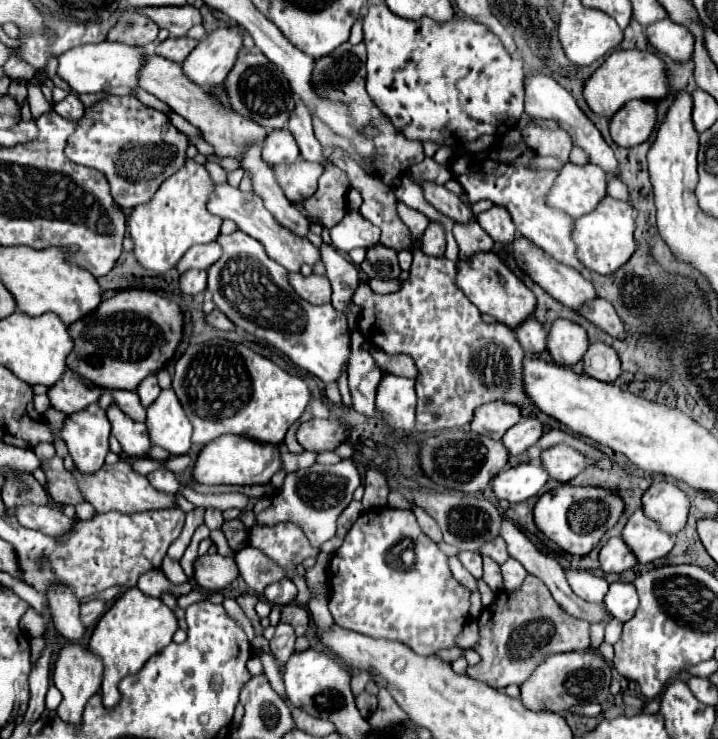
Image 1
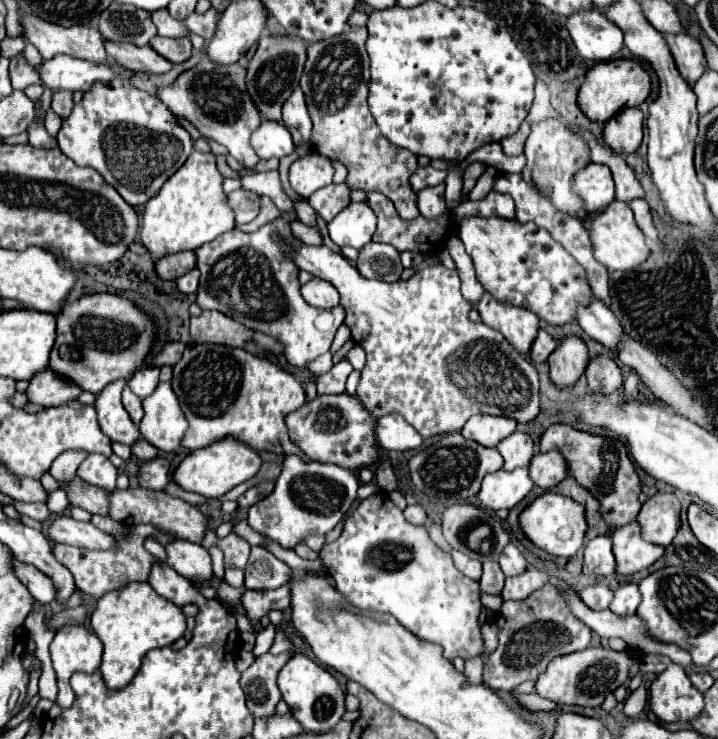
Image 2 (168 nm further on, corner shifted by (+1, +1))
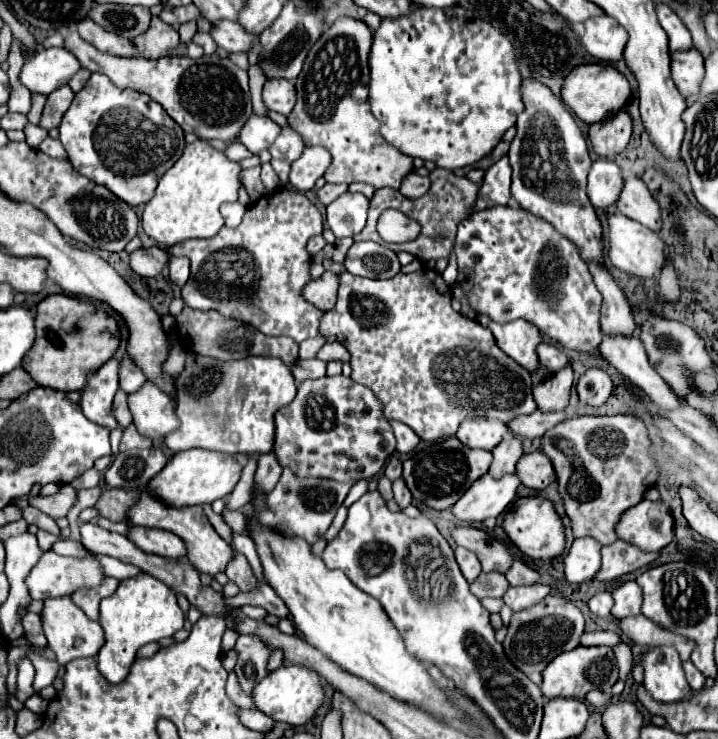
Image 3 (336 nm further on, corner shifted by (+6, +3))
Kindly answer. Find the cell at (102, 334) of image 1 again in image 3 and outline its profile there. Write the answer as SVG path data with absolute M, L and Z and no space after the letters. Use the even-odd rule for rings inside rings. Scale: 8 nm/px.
M66 294L48 296L38 304L36 330L36 346L24 358L24 370L36 378L38 386L60 392L84 390L88 374L106 364L120 344L120 328L110 312L84 298Z

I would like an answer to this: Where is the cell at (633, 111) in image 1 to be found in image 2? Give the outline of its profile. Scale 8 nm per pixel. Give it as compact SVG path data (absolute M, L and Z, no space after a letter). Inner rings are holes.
M625 108L603 128L603 142L617 154L633 154L643 138L643 112Z

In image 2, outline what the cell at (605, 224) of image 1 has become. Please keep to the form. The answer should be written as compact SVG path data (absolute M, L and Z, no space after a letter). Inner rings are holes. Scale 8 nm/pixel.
M611 202L591 224L591 242L595 248L595 258L605 264L609 270L633 270L637 264L643 264L649 256L649 246L645 244L645 236L635 224L633 212L625 202Z

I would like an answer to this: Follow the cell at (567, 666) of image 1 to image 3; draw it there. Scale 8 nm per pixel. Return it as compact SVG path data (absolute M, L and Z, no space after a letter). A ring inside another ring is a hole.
M578 646L572 652L558 654L542 672L542 694L552 698L578 698L584 700L584 696L590 690L610 690L618 680L618 662L614 658L612 648L608 646Z

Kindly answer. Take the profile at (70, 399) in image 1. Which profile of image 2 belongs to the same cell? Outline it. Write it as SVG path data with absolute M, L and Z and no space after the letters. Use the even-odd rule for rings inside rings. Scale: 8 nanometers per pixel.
M45 370L45 372L37 372L37 376L33 376L33 380L29 380L29 388L25 390L27 400L35 402L43 408L49 406L61 406L67 400L73 400L81 394L81 388L77 388L75 384L67 382L65 378L57 376L53 370Z

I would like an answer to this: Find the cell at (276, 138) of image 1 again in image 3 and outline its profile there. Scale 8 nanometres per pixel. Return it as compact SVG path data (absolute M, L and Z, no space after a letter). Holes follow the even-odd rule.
M252 114L252 118L248 118L248 122L244 124L244 130L240 130L240 142L252 154L258 154L274 144L274 140L280 136L280 130L282 128L270 118Z

